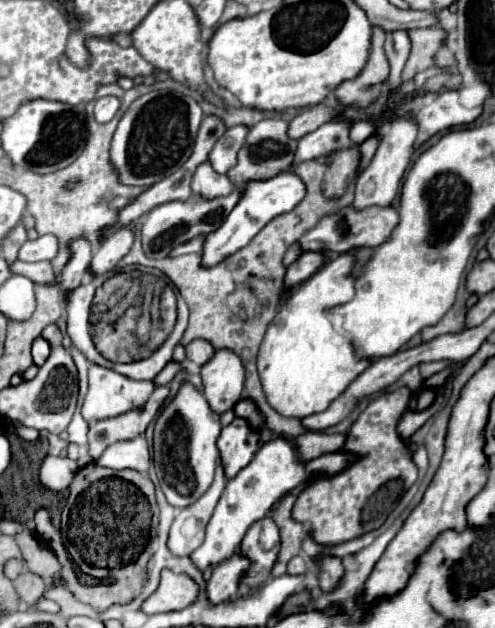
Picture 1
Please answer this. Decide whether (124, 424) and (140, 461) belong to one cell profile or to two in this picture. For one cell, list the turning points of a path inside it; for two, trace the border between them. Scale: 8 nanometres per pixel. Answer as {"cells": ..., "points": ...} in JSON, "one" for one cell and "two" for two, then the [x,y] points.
{"cells":"two","points":[[97,462],[99,457],[107,450],[107,447],[115,443],[132,441],[139,438],[139,435],[144,435]]}

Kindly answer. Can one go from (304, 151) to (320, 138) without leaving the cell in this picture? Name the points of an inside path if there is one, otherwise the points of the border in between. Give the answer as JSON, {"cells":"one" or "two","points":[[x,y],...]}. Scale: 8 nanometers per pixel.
{"cells":"one","points":[[313,146]]}

